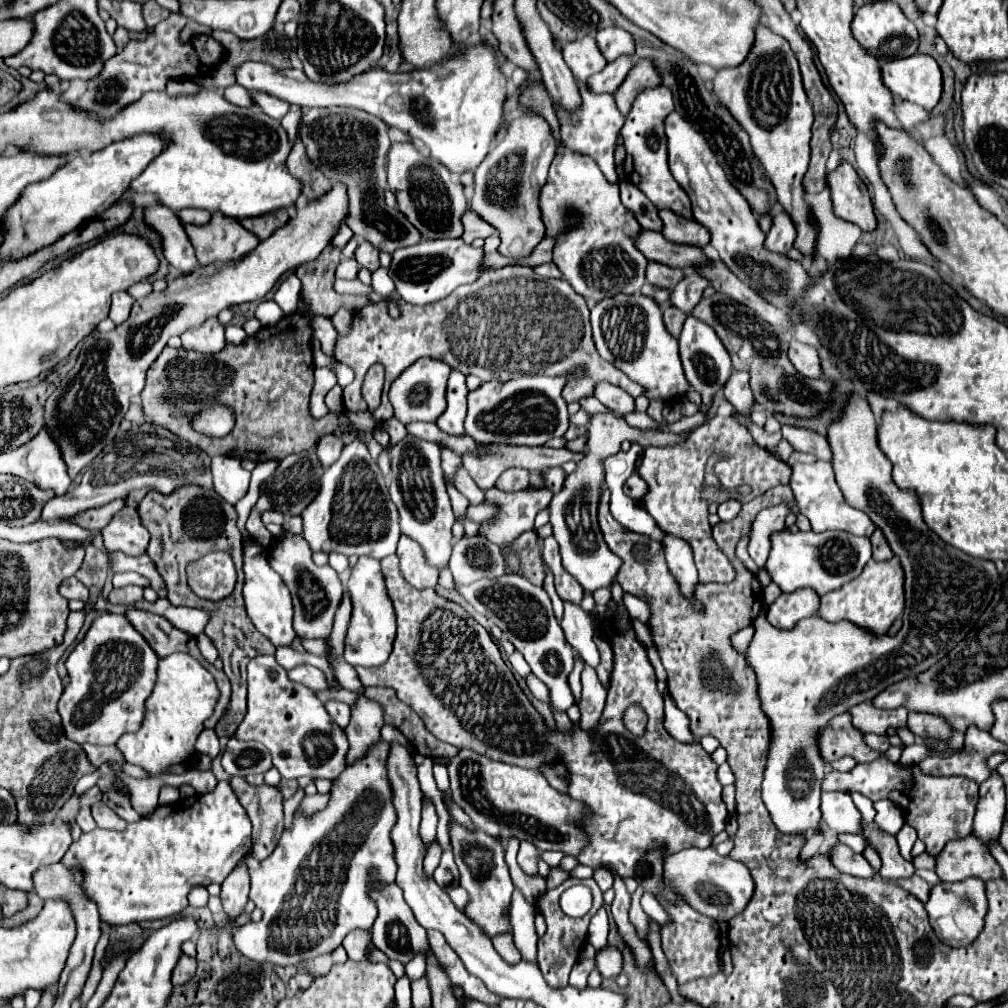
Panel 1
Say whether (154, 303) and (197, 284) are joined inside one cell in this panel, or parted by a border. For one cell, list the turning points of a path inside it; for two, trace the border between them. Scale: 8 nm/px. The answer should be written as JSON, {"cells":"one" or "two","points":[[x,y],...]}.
{"cells":"one","points":[[177,296]]}

